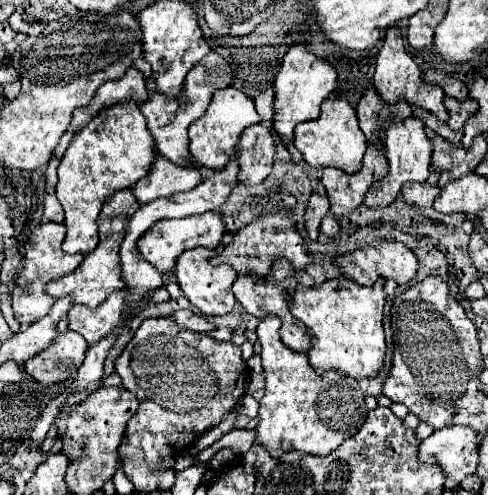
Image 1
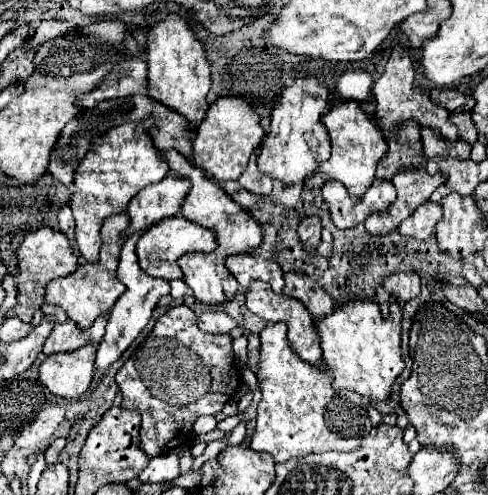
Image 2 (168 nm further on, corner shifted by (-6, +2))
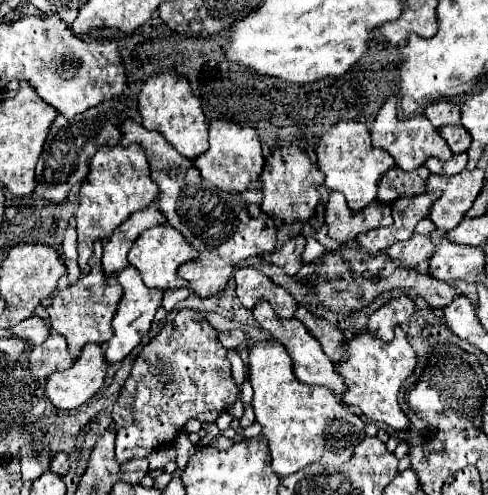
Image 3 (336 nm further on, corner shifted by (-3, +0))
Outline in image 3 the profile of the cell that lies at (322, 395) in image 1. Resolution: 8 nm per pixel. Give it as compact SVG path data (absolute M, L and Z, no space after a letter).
M272 338L252 344L248 380L254 388L252 406L256 422L262 426L262 436L268 440L272 470L282 478L302 470L310 462L322 466L344 464L352 456L356 444L366 438L364 420L348 412L330 388L300 384L296 376L292 376L288 350Z

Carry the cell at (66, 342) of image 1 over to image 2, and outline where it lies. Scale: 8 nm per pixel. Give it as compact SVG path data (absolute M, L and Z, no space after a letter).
M87 344L71 354L53 354L39 366L41 382L59 398L79 398L95 376L95 344Z

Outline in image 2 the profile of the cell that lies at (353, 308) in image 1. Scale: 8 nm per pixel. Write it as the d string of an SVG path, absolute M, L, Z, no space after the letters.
M351 300L347 306L335 308L333 314L315 322L321 338L323 360L333 374L335 390L353 390L373 402L389 400L393 382L405 370L401 354L401 316L401 306L397 302L391 302L391 316L383 320L379 304Z

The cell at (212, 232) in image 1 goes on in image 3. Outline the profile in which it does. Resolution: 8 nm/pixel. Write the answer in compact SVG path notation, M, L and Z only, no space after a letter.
M162 224L156 228L150 228L146 232L142 232L142 236L134 242L134 246L130 248L128 254L128 262L138 268L138 272L142 274L142 280L148 288L180 288L186 287L188 283L185 280L177 279L172 282L172 276L176 276L176 270L180 264L194 260L198 256L198 250L190 246L190 242L184 238L182 232L178 232L176 228L172 228L170 224Z

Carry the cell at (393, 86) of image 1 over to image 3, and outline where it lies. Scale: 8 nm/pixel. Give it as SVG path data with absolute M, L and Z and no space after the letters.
M388 94L384 104L380 106L374 122L370 124L370 134L372 134L372 144L384 148L386 152L392 154L392 158L396 160L396 164L402 170L414 170L420 164L426 162L428 156L436 156L440 160L450 160L452 158L452 150L448 148L448 144L444 144L444 138L440 136L438 128L432 128L430 120L426 118L426 114L414 114L414 116L398 116L398 100L394 94Z

